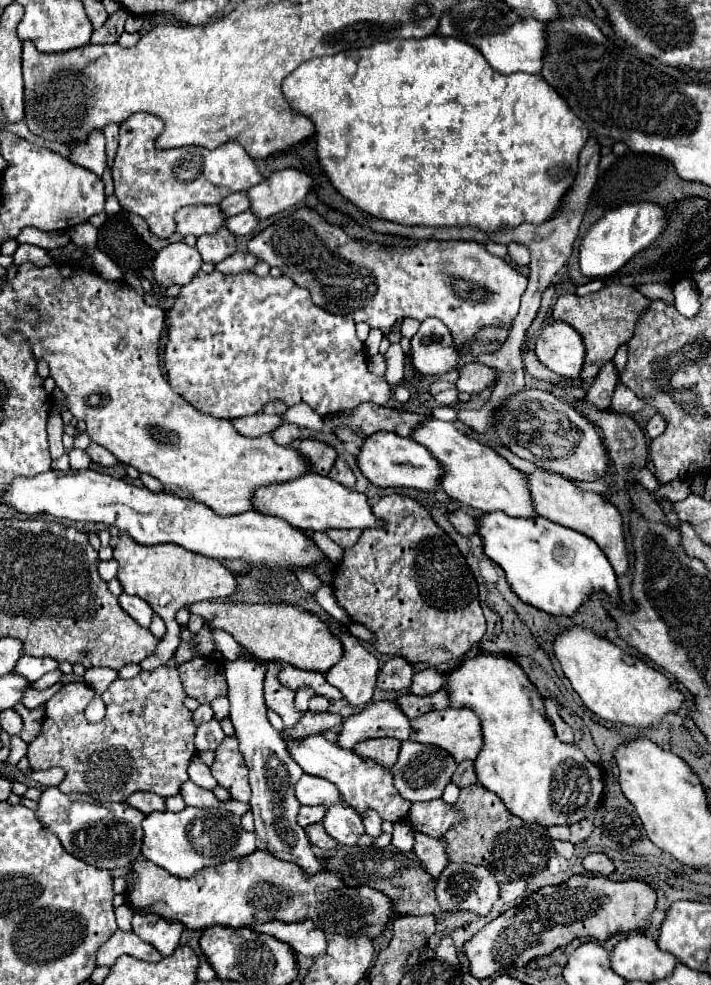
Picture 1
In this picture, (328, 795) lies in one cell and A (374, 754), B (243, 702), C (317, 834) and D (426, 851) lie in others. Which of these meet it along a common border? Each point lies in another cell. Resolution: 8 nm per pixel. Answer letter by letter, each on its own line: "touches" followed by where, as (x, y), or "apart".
A: apart
B: touches (294, 791)
C: apart
D: apart

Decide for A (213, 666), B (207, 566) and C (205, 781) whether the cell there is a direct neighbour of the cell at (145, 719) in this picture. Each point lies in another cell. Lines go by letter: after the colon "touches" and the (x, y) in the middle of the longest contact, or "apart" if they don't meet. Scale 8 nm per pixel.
A: touches (180, 680)
B: touches (154, 668)
C: touches (188, 766)

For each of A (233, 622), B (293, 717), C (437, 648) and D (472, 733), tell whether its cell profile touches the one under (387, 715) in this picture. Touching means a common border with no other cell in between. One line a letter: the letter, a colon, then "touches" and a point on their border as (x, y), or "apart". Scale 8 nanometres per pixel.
A: apart
B: apart
C: apart
D: touches (410, 729)

